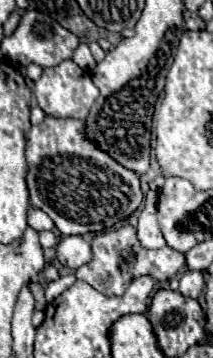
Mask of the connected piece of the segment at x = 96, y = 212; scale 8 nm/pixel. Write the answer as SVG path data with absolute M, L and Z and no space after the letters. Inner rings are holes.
M45 117L43 123L29 127L25 139L29 201L33 207L45 211L63 235L85 235L111 229L141 207L141 177L113 161L103 149L97 149L97 145L85 137L83 121Z

